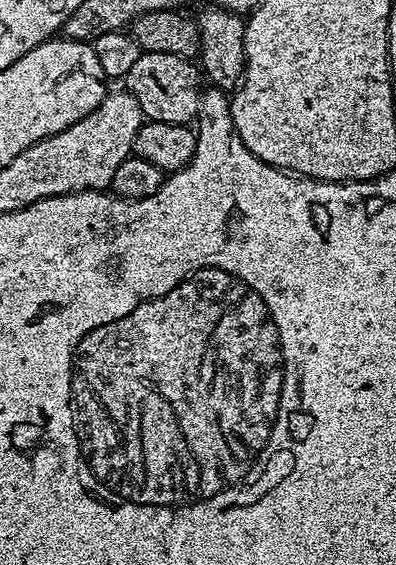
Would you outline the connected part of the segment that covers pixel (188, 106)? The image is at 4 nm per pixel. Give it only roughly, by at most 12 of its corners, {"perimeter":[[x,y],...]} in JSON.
{"perimeter":[[141,52],[126,89],[147,121],[199,115],[195,61]]}

